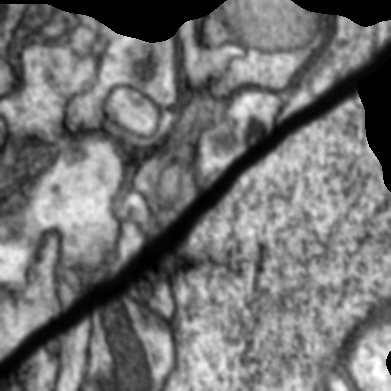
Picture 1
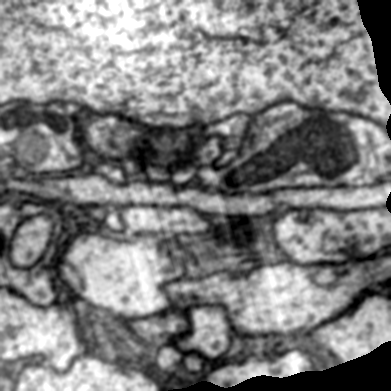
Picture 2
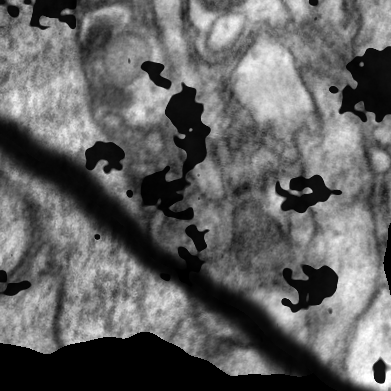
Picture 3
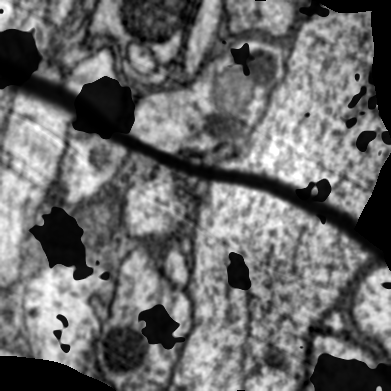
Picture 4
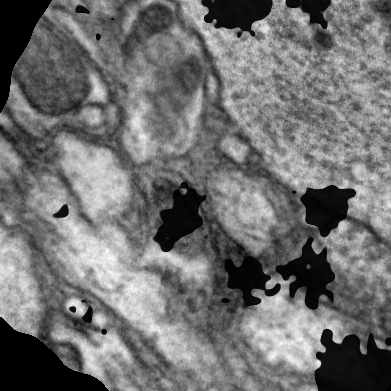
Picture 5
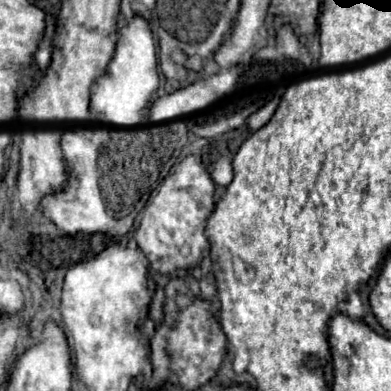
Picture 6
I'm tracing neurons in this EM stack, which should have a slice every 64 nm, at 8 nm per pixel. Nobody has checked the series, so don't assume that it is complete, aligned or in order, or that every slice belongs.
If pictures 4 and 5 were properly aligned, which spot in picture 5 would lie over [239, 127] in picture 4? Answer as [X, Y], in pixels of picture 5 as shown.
[197, 60]

